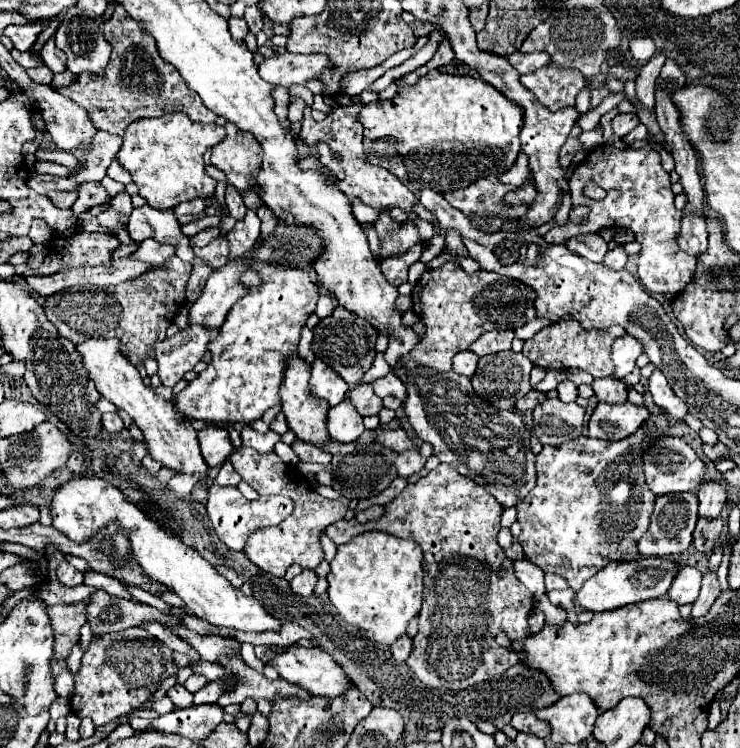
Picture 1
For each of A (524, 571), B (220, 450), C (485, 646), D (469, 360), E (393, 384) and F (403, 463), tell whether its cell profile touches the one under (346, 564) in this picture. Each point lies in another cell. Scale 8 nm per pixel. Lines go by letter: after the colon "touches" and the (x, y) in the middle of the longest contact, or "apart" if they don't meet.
A: apart
B: apart
C: touches (399, 537)
D: apart
E: apart
F: apart

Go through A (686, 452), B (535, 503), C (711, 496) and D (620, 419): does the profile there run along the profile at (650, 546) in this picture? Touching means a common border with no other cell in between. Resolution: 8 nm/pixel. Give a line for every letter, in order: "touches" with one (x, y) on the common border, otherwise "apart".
A: touches (676, 493)
B: touches (646, 528)
C: touches (697, 502)
D: apart

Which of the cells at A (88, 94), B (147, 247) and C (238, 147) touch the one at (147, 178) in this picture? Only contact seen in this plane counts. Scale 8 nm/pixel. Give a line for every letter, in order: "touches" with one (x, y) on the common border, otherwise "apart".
A: touches (169, 113)
B: apart
C: touches (221, 139)

